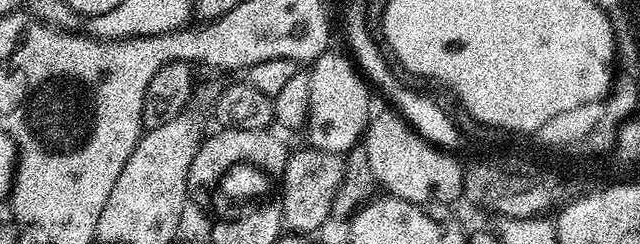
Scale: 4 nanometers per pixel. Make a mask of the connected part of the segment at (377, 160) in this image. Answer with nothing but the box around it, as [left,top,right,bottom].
[361,110,463,205]

